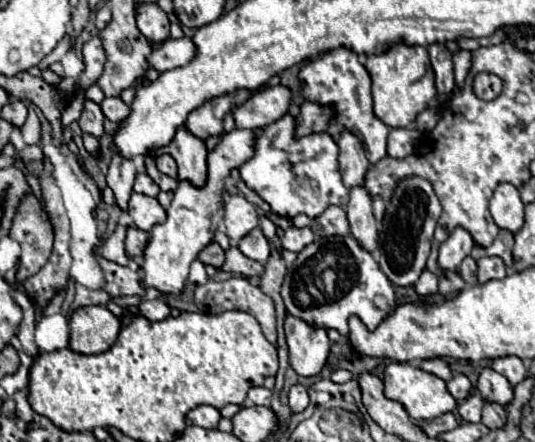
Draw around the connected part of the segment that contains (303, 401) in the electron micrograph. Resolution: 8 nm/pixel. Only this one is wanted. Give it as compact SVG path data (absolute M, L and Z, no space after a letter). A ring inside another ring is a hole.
M294 385L290 389L290 409L292 413L300 413L308 407L308 391L302 387L302 385Z

